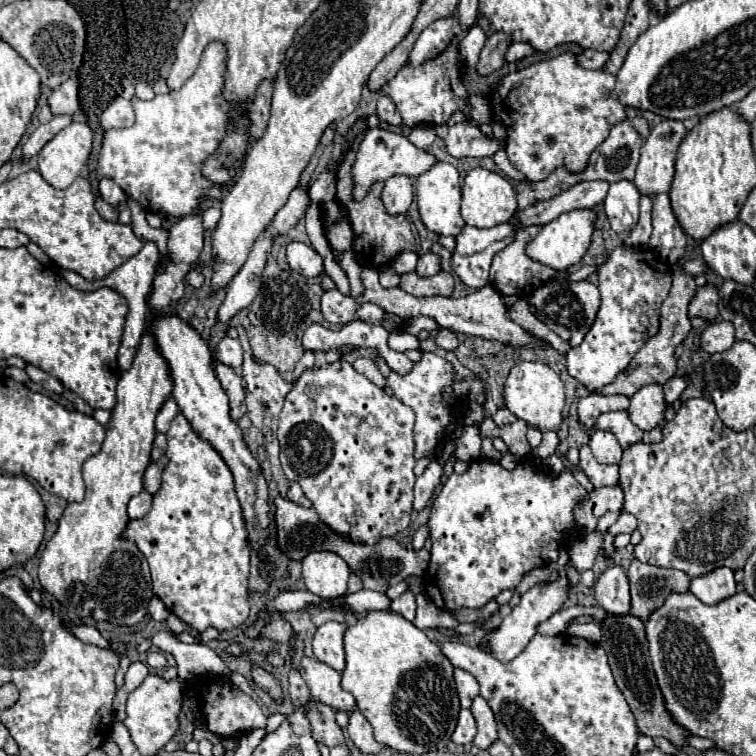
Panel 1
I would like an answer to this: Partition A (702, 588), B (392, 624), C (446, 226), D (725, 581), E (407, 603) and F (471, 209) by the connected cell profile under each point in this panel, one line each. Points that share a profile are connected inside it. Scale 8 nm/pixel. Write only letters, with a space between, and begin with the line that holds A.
A D
B
C
E
F

